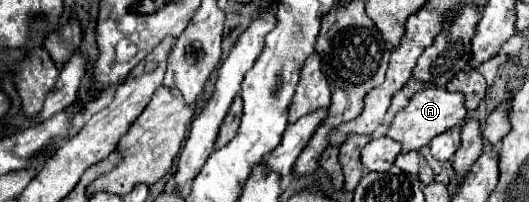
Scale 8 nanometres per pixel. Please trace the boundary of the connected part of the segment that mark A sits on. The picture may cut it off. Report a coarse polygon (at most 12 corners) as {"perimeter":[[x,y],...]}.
{"perimeter":[[439,87],[415,93],[395,115],[387,137],[403,153],[461,127],[459,93]]}

